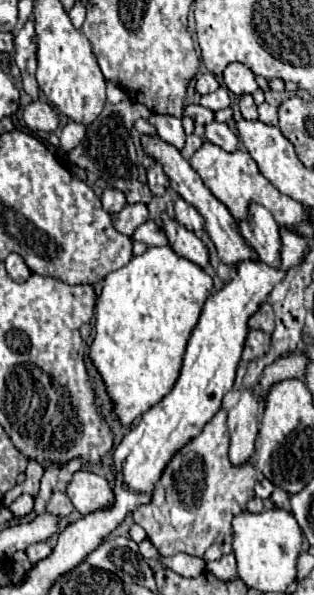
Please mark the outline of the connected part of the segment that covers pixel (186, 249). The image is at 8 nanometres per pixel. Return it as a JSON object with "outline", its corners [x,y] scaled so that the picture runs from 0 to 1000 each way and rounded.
{"outline":[[[529,358],[516,361],[516,368],[522,368],[522,388],[529,388],[541,415],[567,429],[605,435],[611,442],[624,442],[637,449],[656,449],[669,442],[669,425],[662,425],[656,412],[611,388],[599,388],[592,382],[580,382],[554,368],[541,368]]]}

